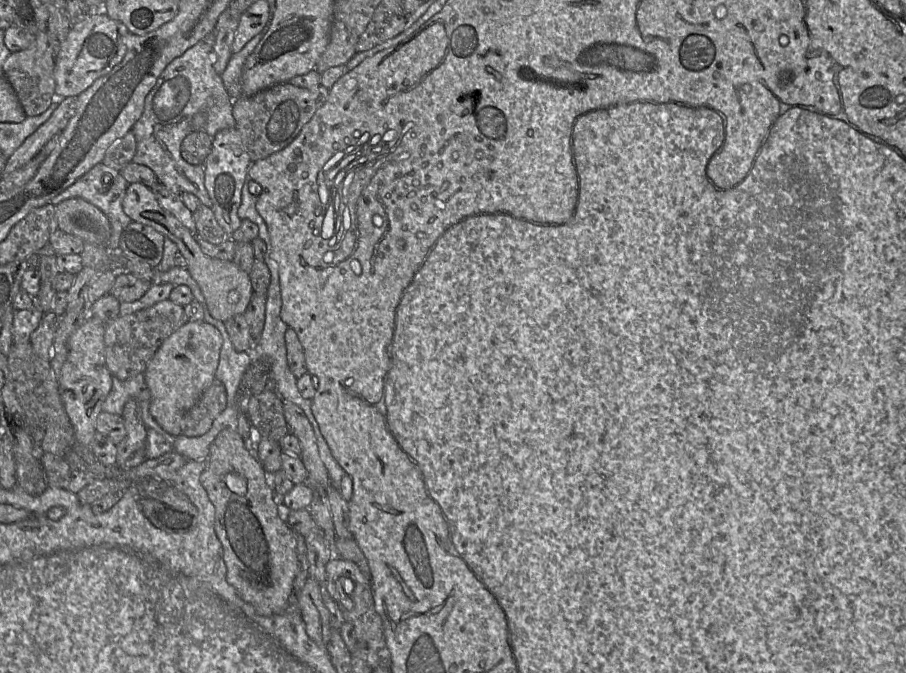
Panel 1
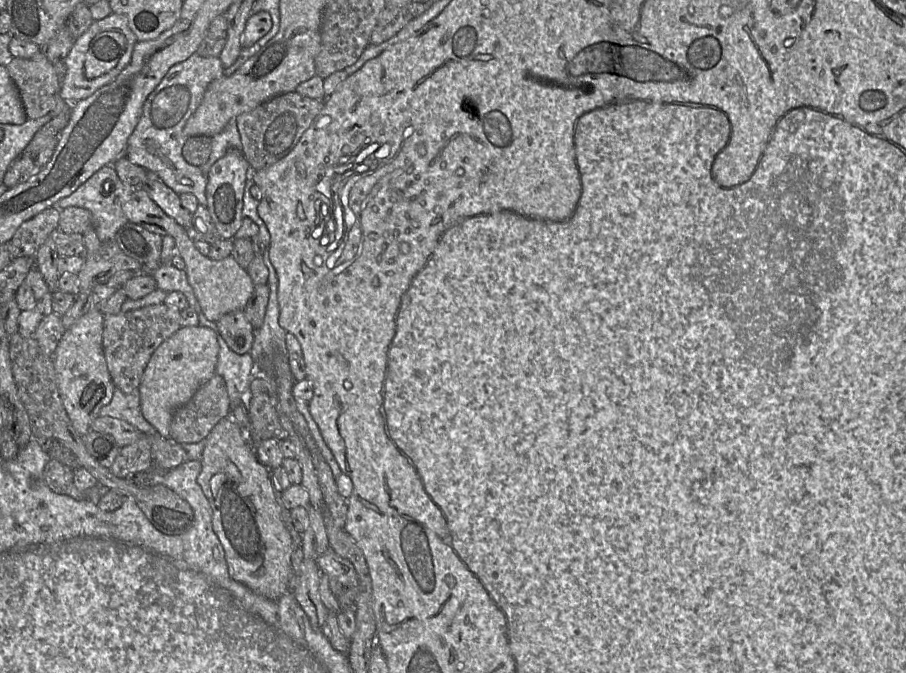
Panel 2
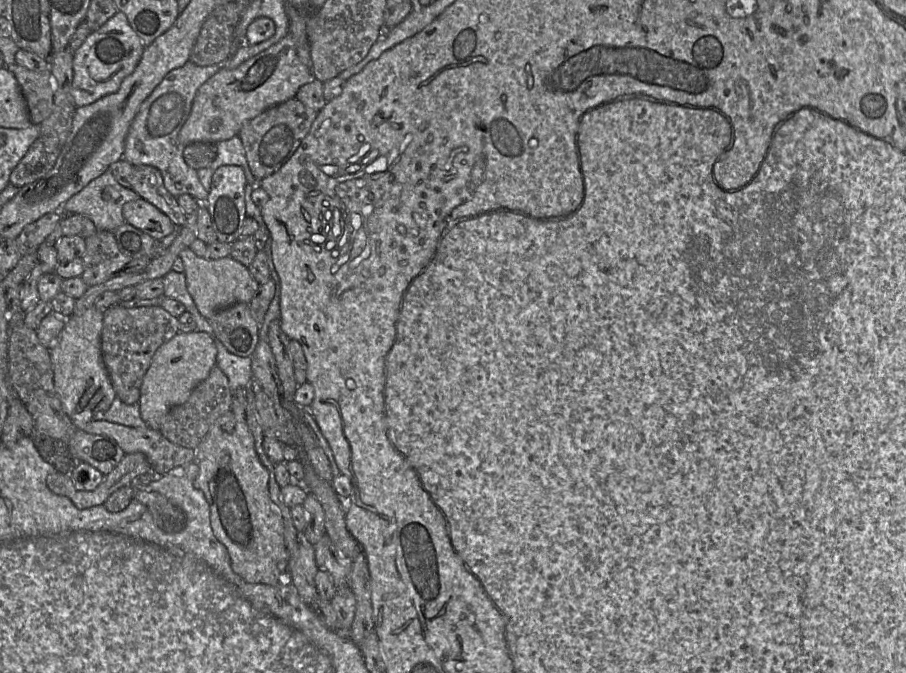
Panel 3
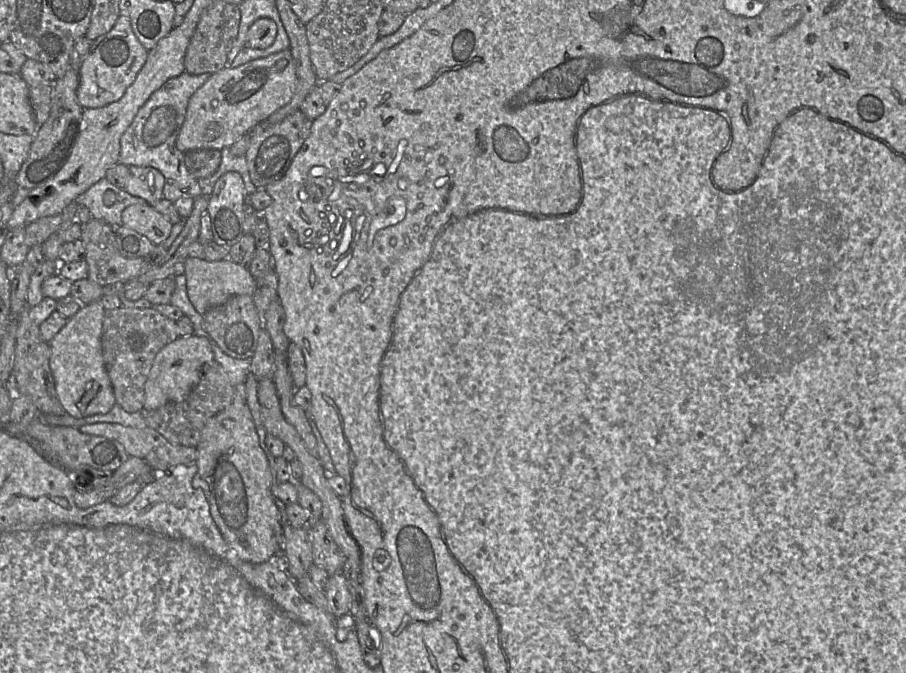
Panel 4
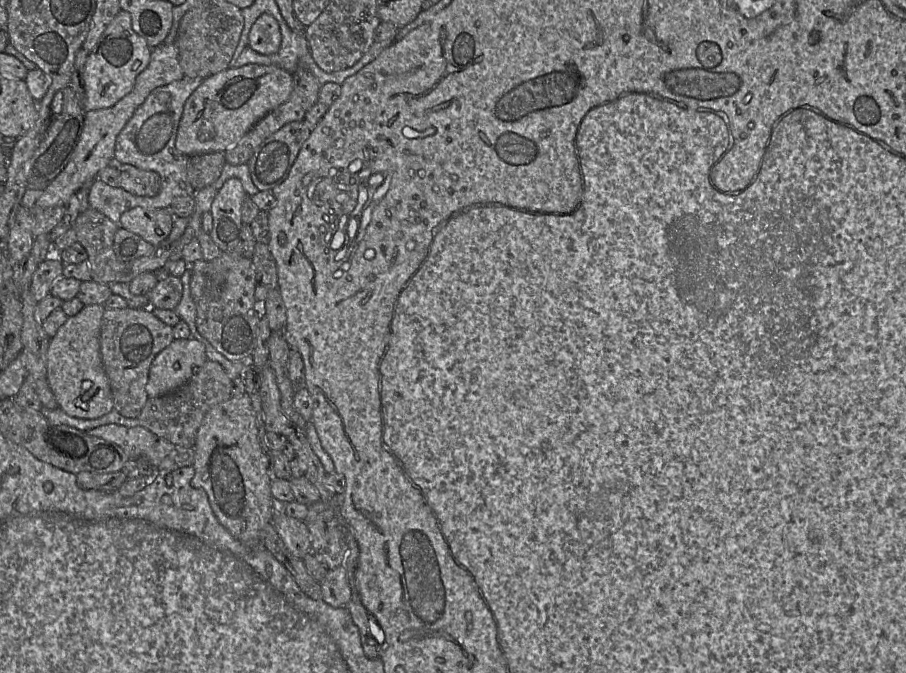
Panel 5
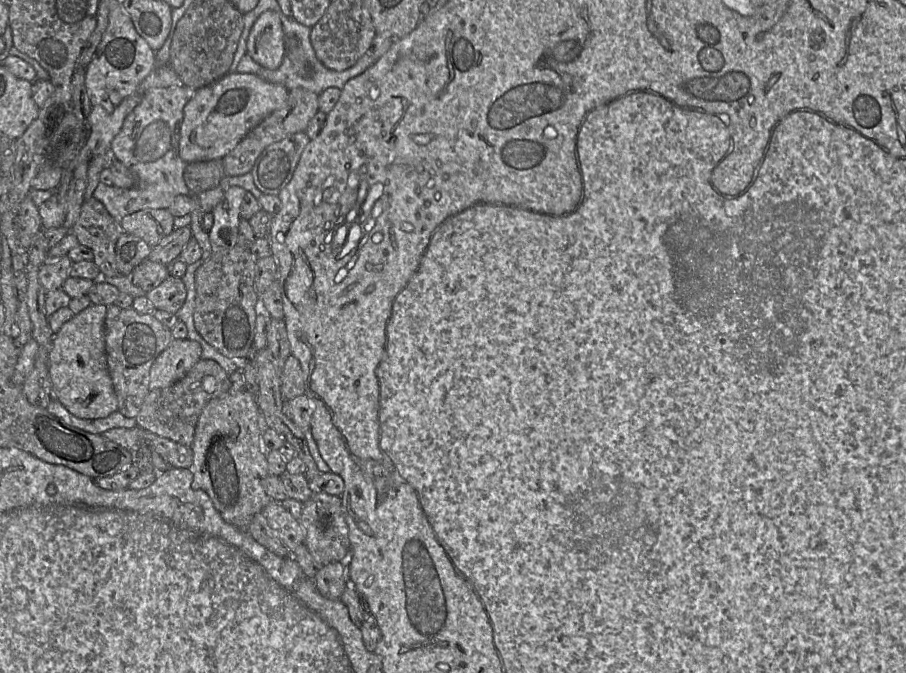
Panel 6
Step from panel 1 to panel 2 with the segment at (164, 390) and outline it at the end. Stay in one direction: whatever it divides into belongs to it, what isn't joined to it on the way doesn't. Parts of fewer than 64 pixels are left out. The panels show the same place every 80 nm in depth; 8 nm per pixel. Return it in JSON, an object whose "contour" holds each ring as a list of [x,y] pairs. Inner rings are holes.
{"contour":[[[198,325],[181,327],[154,351],[139,386],[140,408],[143,417],[164,438],[170,437],[174,411],[216,374],[219,350],[216,333]]]}

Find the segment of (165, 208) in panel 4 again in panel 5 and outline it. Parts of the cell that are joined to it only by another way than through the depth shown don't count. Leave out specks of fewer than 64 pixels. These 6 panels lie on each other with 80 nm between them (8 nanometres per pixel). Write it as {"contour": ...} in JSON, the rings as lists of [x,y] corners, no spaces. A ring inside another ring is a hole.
{"contour":[[[116,161],[110,165],[115,165],[120,172],[120,188],[136,196],[153,197],[158,194],[161,179],[156,172],[141,170],[133,165]]]}

